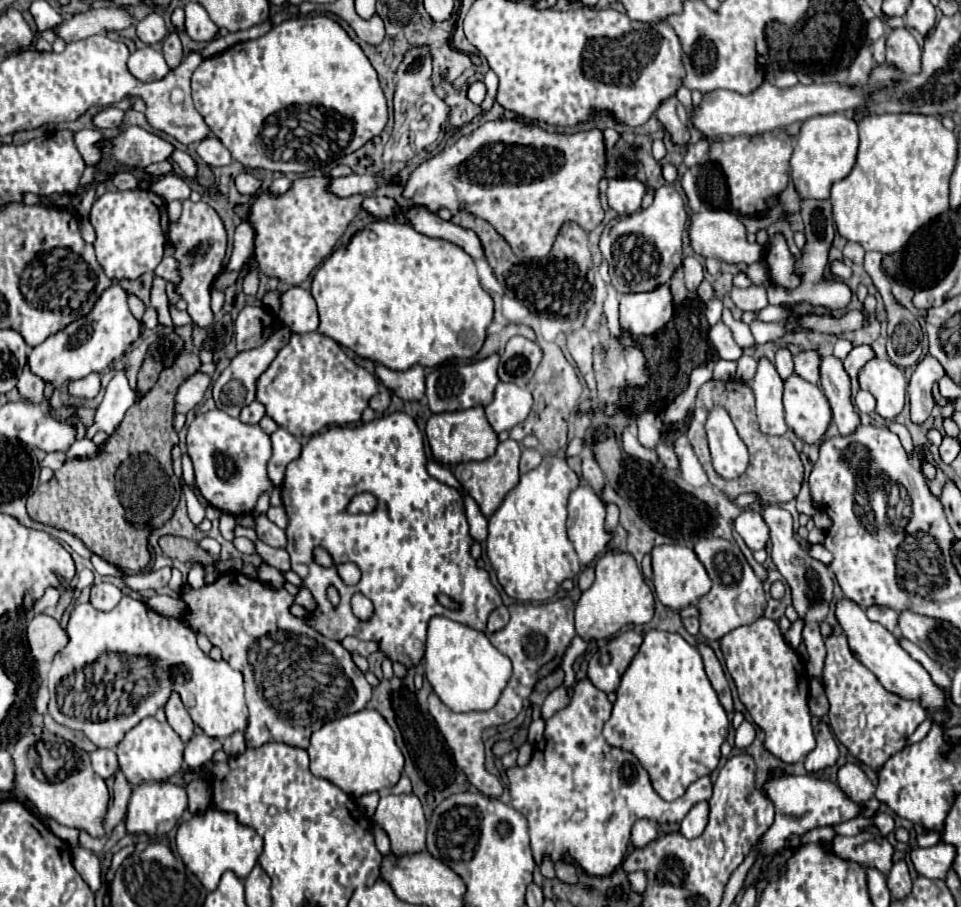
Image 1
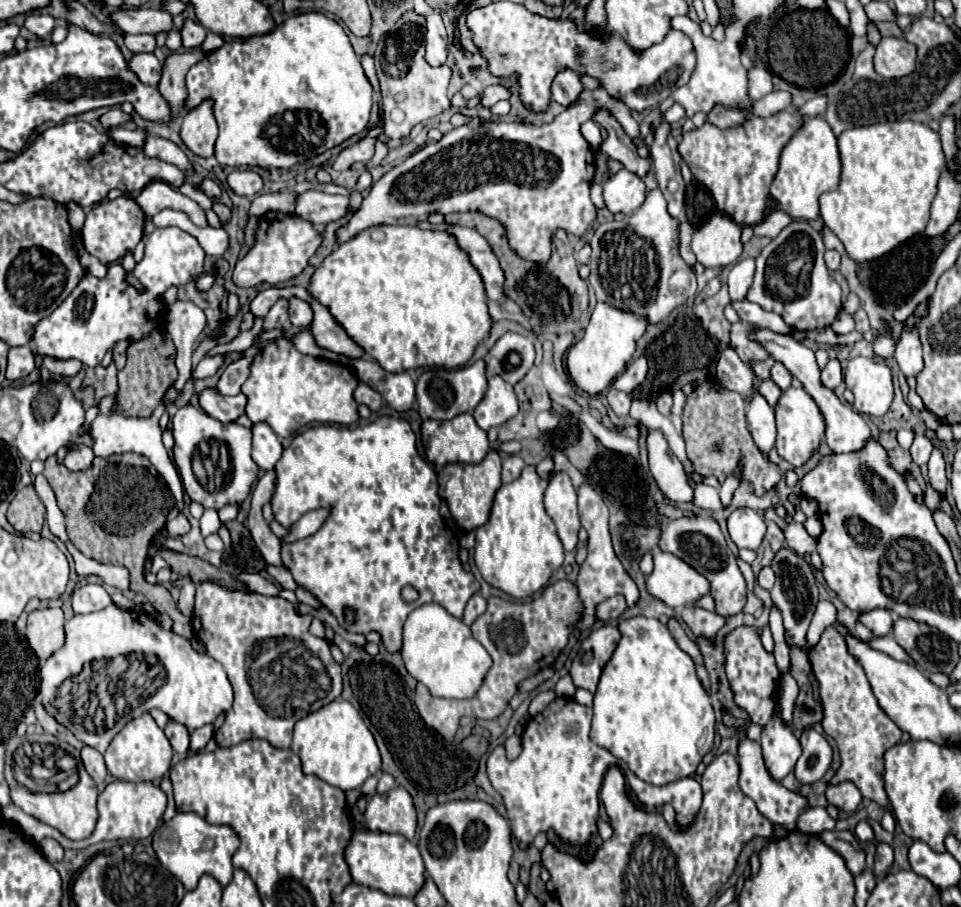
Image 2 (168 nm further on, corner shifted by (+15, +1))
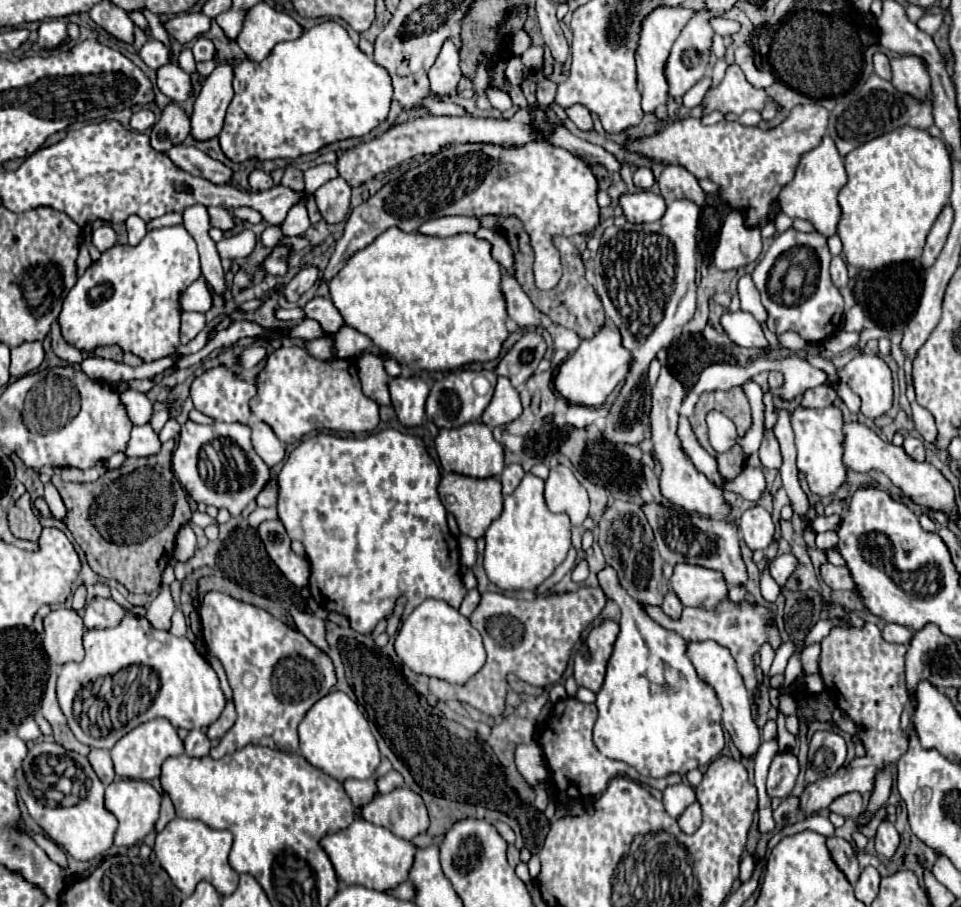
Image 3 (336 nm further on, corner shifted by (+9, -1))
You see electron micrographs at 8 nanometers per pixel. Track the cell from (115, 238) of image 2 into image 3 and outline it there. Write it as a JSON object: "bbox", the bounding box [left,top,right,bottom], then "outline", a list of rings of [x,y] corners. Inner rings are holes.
{"bbox":[92,225,116,251],"outline":[[[102,225],[98,229],[94,229],[94,237],[92,237],[94,245],[99,251],[106,251],[112,245],[116,245],[116,231],[110,225]]]}

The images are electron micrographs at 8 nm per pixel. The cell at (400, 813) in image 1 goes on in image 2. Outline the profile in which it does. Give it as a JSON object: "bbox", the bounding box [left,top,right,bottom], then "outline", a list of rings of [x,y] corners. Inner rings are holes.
{"bbox":[360,787,416,841],"outline":[[[396,787],[384,795],[376,793],[368,801],[364,815],[360,815],[360,823],[372,831],[398,833],[412,841],[416,835],[416,809],[410,793],[402,787]]]}

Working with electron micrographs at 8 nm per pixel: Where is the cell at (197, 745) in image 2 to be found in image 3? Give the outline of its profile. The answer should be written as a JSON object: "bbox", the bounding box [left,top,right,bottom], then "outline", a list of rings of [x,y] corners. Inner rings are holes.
{"bbox":[208,701,236,739],"outline":[[[226,701],[226,709],[222,711],[222,715],[208,727],[208,737],[210,739],[216,739],[216,737],[222,737],[236,721],[236,709],[234,709],[234,703],[232,701]]]}

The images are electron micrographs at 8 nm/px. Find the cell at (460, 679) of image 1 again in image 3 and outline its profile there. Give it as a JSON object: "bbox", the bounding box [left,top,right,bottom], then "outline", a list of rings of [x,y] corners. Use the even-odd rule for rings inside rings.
{"bbox":[394,599,486,683],"outline":[[[426,599],[402,621],[394,641],[394,649],[396,655],[414,673],[440,677],[450,683],[466,683],[466,679],[478,673],[486,663],[486,651],[482,647],[480,633],[464,615],[460,615],[446,601],[438,599]]]}

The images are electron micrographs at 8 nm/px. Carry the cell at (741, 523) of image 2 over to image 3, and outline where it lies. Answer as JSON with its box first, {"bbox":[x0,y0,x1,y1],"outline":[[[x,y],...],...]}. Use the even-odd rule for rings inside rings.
{"bbox":[740,505,774,551],"outline":[[[760,505],[744,511],[742,519],[740,519],[740,529],[742,529],[742,537],[744,537],[744,543],[756,551],[756,549],[766,549],[772,539],[774,539],[774,521],[772,521],[772,515],[762,509]]]}

